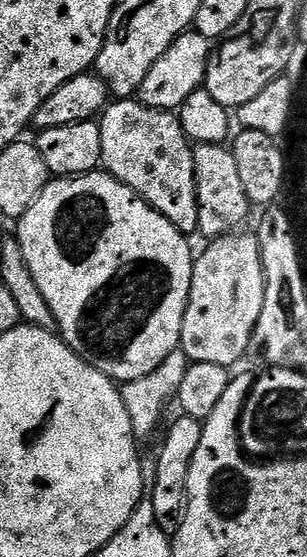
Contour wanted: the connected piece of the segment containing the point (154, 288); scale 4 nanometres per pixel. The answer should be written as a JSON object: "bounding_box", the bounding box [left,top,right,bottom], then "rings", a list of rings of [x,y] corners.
{"bounding_box":[18,172,194,384],"rings":[[[93,172],[80,174],[77,178],[56,178],[49,181],[44,191],[30,204],[30,208],[18,219],[20,234],[18,241],[22,248],[22,256],[30,268],[30,276],[34,276],[34,284],[42,292],[50,312],[54,312],[56,330],[59,337],[64,339],[76,355],[84,358],[93,366],[98,368],[106,377],[111,378],[117,384],[123,384],[138,380],[158,368],[166,356],[178,349],[180,345],[180,333],[182,332],[183,316],[186,314],[188,297],[190,296],[191,274],[194,261],[194,251],[189,239],[166,216],[162,216],[150,204],[146,204],[138,195],[126,188],[118,179],[107,172]]]}

